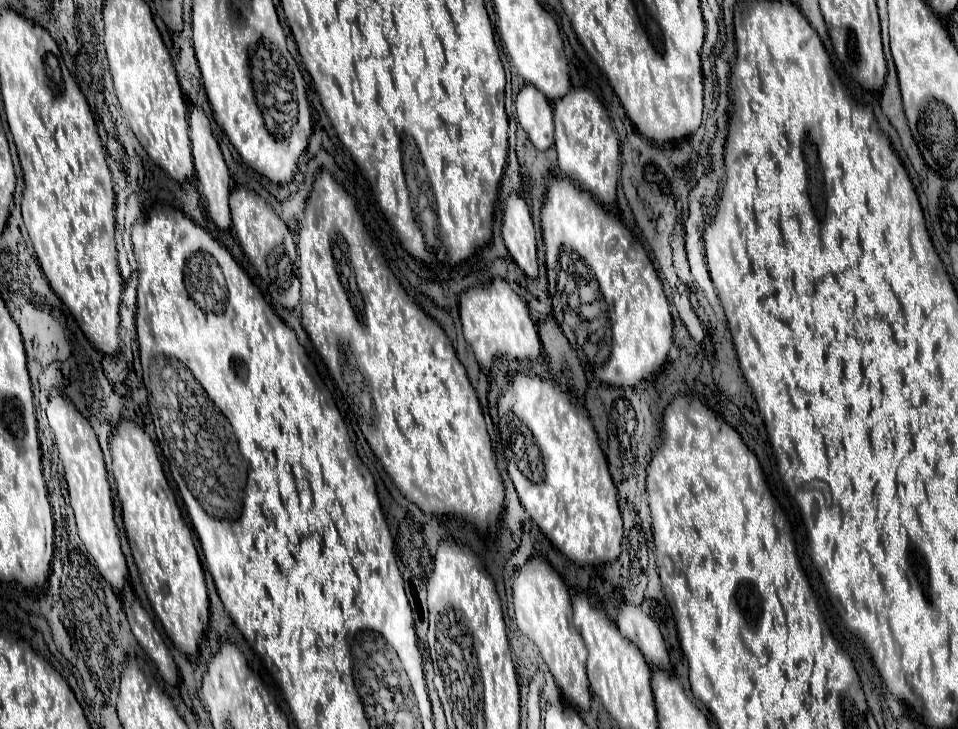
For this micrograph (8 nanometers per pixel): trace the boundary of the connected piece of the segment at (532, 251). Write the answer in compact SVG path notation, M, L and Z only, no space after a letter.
M512 194L506 202L502 222L504 244L528 278L538 278L538 256L536 256L536 232L526 202Z

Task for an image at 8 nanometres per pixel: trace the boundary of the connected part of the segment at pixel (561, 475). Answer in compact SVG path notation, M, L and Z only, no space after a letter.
M518 374L510 380L506 394L502 394L498 400L498 416L500 416L498 422L500 430L506 430L506 422L522 422L522 426L530 430L530 438L534 438L534 446L538 446L538 454L542 454L542 466L546 466L546 478L542 478L542 482L530 482L530 478L526 478L526 474L518 470L518 462L514 462L514 458L506 458L510 480L530 518L550 538L550 542L574 564L596 566L614 562L620 556L620 542L622 542L622 516L618 510L618 490L610 478L608 462L604 458L604 452L600 450L596 432L592 428L592 422L584 406L572 402L566 390L562 390L552 380Z

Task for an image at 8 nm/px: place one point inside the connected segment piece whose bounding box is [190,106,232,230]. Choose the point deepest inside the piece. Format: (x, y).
(213, 176)

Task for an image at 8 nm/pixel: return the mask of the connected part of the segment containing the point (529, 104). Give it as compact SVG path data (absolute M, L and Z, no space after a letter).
M526 84L516 96L516 118L538 150L548 150L554 144L552 106L532 84Z

